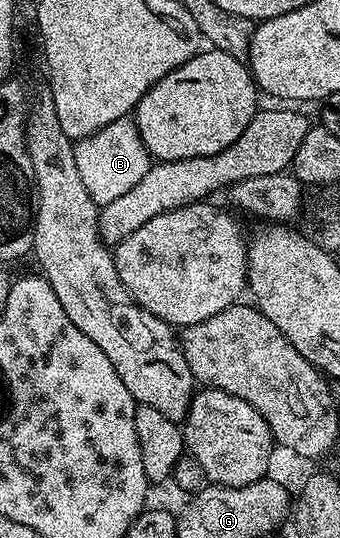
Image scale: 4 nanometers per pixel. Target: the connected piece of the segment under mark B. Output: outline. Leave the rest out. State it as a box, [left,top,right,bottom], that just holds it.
[75,116,153,207]

